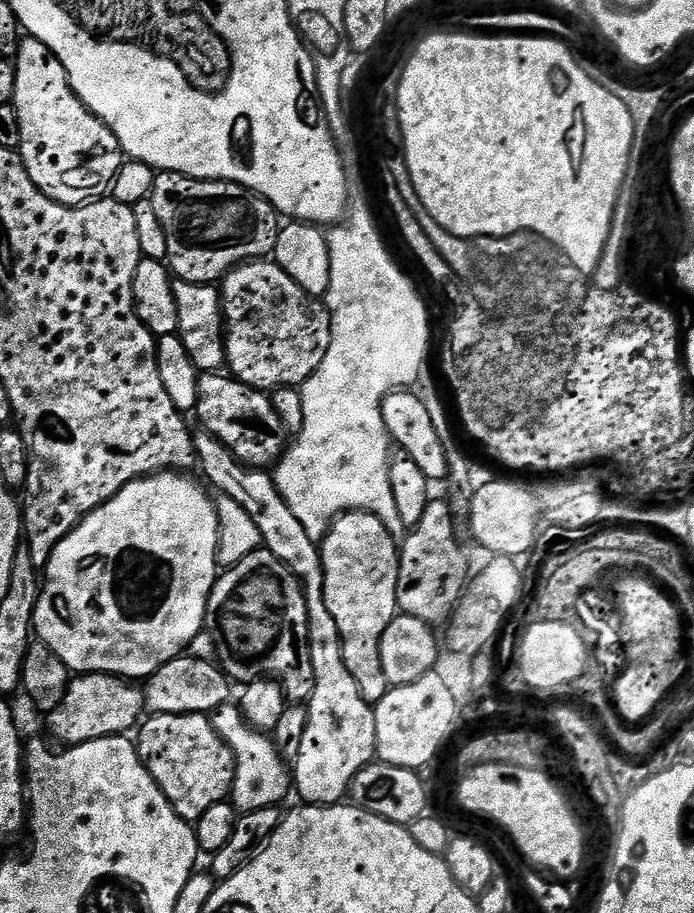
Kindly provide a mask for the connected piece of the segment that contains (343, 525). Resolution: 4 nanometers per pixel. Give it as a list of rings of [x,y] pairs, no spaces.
[[[346,512],[333,520],[332,527],[324,535],[319,549],[320,561],[324,567],[326,606],[330,606],[330,615],[338,625],[346,670],[350,670],[350,678],[354,678],[365,702],[374,706],[388,693],[390,687],[382,670],[380,639],[382,634],[386,634],[386,626],[390,626],[390,622],[398,615],[396,591],[400,581],[400,549],[397,537],[392,536],[390,530],[386,530],[386,526],[382,526],[382,522],[374,514]]]

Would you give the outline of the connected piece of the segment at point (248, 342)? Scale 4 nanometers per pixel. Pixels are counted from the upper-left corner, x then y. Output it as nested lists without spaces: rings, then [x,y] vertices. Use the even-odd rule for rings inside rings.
[[[261,258],[251,262],[245,262],[232,269],[222,281],[222,324],[226,329],[224,332],[224,354],[227,367],[231,375],[241,380],[246,386],[258,388],[261,392],[268,394],[277,388],[296,388],[302,385],[314,375],[318,366],[322,366],[322,358],[326,358],[326,350],[330,350],[330,338],[332,337],[332,319],[327,307],[319,299],[307,296],[294,280],[271,259]]]

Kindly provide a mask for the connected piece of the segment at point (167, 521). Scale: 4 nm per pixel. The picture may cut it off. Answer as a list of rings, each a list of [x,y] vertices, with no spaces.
[[[165,470],[150,476],[143,476],[141,480],[130,482],[114,498],[110,498],[93,512],[87,513],[80,525],[72,531],[53,550],[48,558],[48,566],[42,572],[42,587],[40,597],[34,610],[32,626],[39,643],[45,644],[58,658],[62,658],[65,666],[76,674],[91,674],[102,672],[110,676],[121,678],[147,678],[152,676],[166,662],[188,652],[190,642],[198,633],[205,631],[204,619],[208,613],[210,594],[214,590],[218,579],[217,552],[220,548],[219,515],[213,497],[210,498],[198,485],[186,477],[180,476],[179,471]]]

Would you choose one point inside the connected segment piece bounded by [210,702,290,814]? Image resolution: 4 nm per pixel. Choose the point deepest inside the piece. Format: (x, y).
(262, 780)

